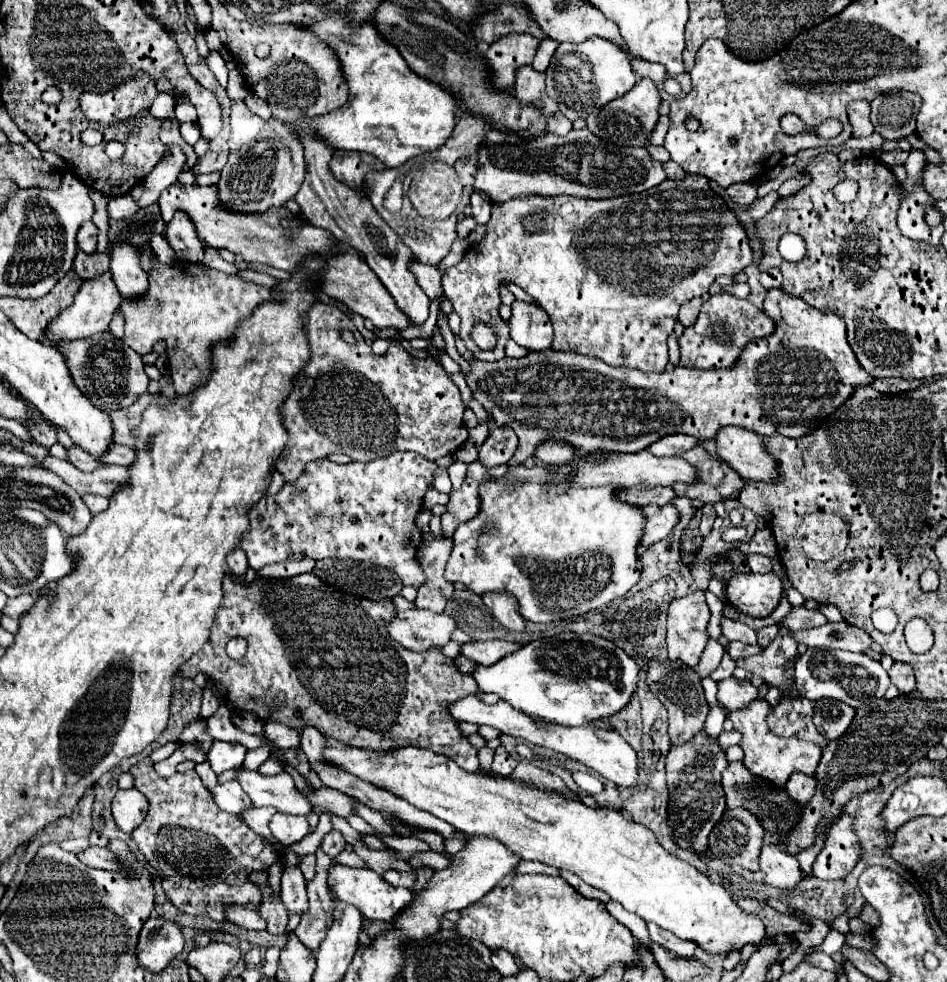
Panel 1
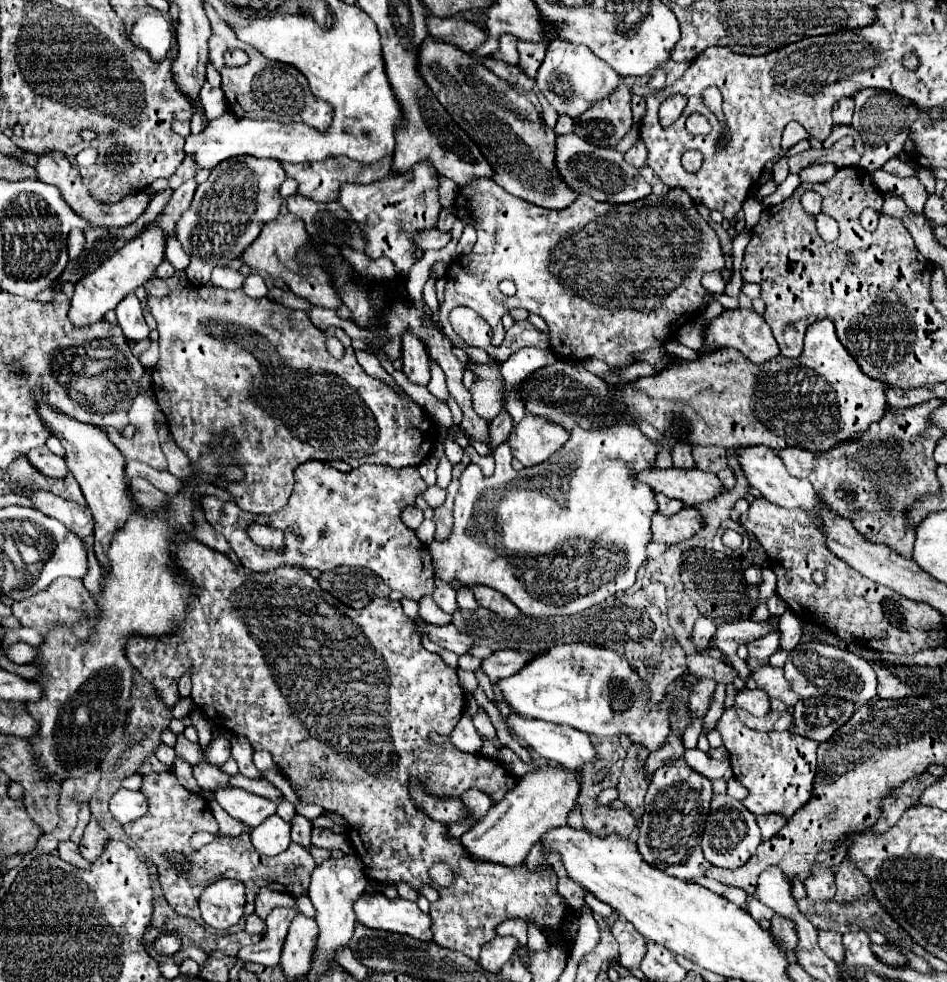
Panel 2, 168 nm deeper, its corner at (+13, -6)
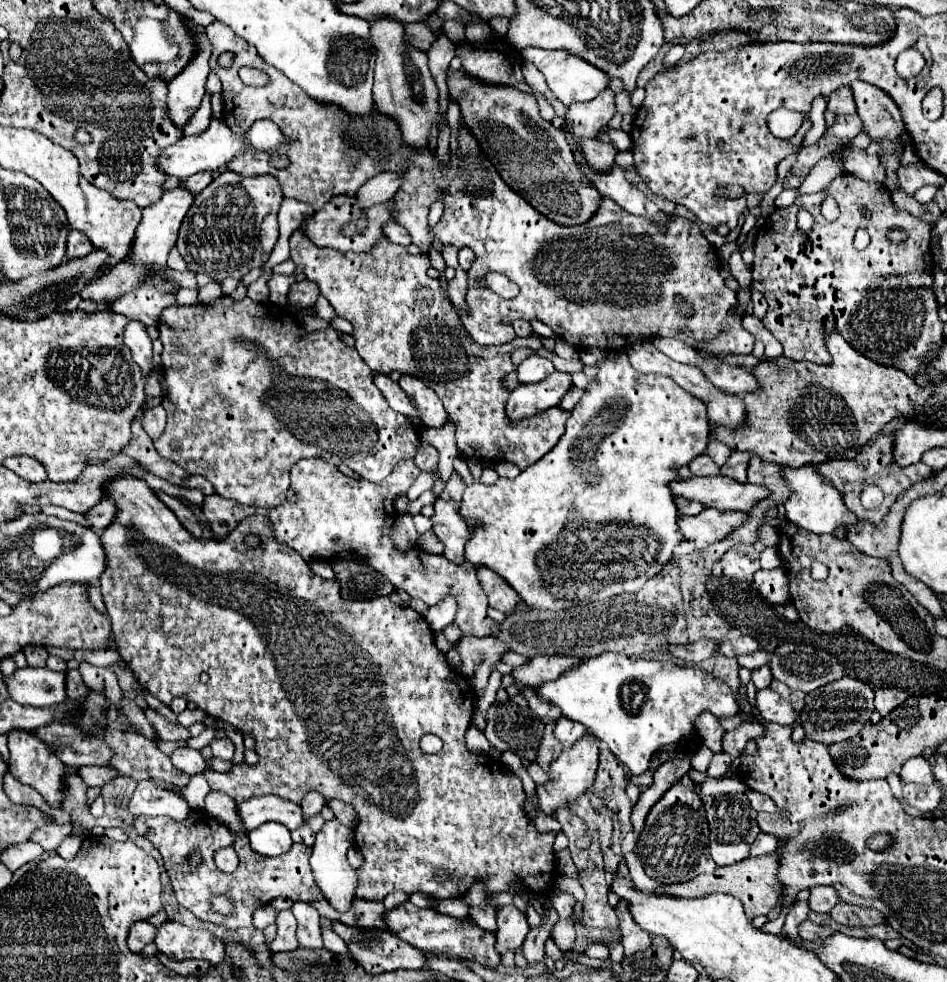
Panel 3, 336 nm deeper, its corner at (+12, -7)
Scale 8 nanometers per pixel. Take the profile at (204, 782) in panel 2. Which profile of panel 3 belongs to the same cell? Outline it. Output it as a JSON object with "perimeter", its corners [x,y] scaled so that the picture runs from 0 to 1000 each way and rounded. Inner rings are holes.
{"perimeter":[[[199,760],[184,764],[182,770],[180,770],[180,774],[182,774],[182,778],[184,778],[188,784],[192,784],[192,786],[196,786],[196,788],[201,788],[201,790],[211,788],[211,786],[218,784],[218,774],[213,772],[211,764],[203,764],[203,762],[199,762]]]}

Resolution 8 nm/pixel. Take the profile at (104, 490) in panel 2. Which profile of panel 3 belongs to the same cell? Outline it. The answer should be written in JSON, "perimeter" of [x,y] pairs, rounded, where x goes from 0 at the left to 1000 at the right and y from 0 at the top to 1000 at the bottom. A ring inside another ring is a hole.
{"perimeter":[[[129,485],[127,489],[118,489],[114,493],[114,507],[122,509],[122,515],[127,517],[127,523],[122,523],[122,530],[114,536],[114,540],[108,542],[108,554],[114,562],[114,578],[110,580],[110,587],[106,589],[106,601],[110,607],[110,615],[114,619],[114,627],[118,631],[118,644],[125,654],[125,664],[129,670],[137,676],[137,680],[144,684],[148,697],[156,701],[165,711],[169,711],[173,717],[180,717],[186,709],[196,709],[201,715],[205,715],[215,727],[234,731],[249,739],[253,745],[270,745],[270,768],[275,770],[270,780],[262,780],[260,776],[248,778],[245,776],[243,786],[224,786],[218,782],[215,790],[224,804],[237,807],[249,817],[258,817],[268,811],[279,809],[291,809],[300,815],[317,819],[321,813],[321,807],[334,804],[344,815],[361,815],[365,819],[372,819],[378,827],[378,841],[374,845],[376,849],[376,864],[384,872],[382,882],[376,886],[378,890],[378,902],[376,912],[384,916],[403,916],[414,906],[446,906],[448,910],[456,914],[471,914],[471,912],[490,912],[494,904],[498,902],[501,894],[511,894],[515,900],[515,908],[536,908],[539,898],[551,898],[558,902],[560,908],[572,910],[572,900],[585,900],[585,847],[568,847],[558,829],[553,827],[555,809],[551,804],[551,796],[547,790],[539,790],[530,786],[530,780],[520,770],[505,770],[498,768],[492,762],[492,743],[498,735],[501,725],[501,703],[494,697],[494,692],[488,686],[482,686],[477,680],[473,680],[473,674],[469,666],[458,658],[458,646],[452,640],[446,625],[437,623],[433,617],[416,615],[410,607],[408,609],[395,609],[395,611],[376,611],[365,613],[359,607],[359,593],[355,589],[342,591],[334,587],[325,572],[315,564],[308,562],[308,558],[300,558],[300,554],[291,554],[287,550],[287,540],[275,530],[275,525],[264,525],[266,530],[253,532],[243,546],[237,550],[224,550],[224,548],[205,548],[184,525],[184,521],[167,509],[167,505],[156,497],[152,489],[146,489],[141,485]],[[141,538],[144,542],[137,542]],[[262,542],[275,542],[279,546],[279,558],[266,562],[264,558],[258,558],[258,546]],[[245,587],[245,591],[241,591]],[[215,686],[215,692],[213,692]],[[448,747],[460,747],[467,752],[467,764],[460,768],[450,768],[444,764],[444,752]],[[456,894],[471,894],[471,898],[460,898]]]}

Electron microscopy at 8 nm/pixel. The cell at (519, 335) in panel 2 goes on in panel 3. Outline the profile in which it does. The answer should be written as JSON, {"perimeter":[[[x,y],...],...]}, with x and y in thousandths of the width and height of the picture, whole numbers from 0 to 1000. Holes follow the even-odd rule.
{"perimeter":[[[313,234],[313,236],[306,240],[306,263],[308,263],[308,267],[310,267],[313,271],[319,269],[319,277],[323,279],[323,283],[325,283],[325,285],[332,285],[332,287],[338,291],[340,301],[346,303],[346,308],[351,310],[355,322],[359,322],[359,324],[363,324],[363,326],[367,326],[367,328],[372,330],[372,334],[374,334],[374,336],[372,336],[374,352],[376,352],[376,356],[378,356],[378,360],[380,360],[380,365],[382,365],[395,379],[399,379],[399,381],[422,379],[422,381],[433,381],[433,383],[441,383],[441,385],[446,383],[448,391],[452,391],[452,395],[456,395],[456,397],[465,403],[465,407],[469,409],[469,415],[471,415],[471,420],[473,420],[473,428],[482,434],[482,456],[484,456],[486,464],[490,464],[490,466],[494,466],[494,468],[513,466],[511,470],[522,470],[522,473],[524,473],[524,470],[541,470],[541,473],[545,473],[549,479],[555,479],[560,473],[568,470],[574,462],[579,462],[579,460],[587,454],[587,450],[589,450],[591,444],[596,442],[596,432],[598,432],[598,428],[600,428],[600,424],[602,424],[600,418],[593,418],[591,413],[585,413],[585,415],[581,415],[581,418],[577,418],[577,420],[572,420],[572,422],[566,422],[566,424],[560,424],[560,426],[551,426],[551,428],[547,428],[547,430],[543,430],[543,432],[541,432],[541,430],[536,428],[536,424],[534,424],[534,407],[536,407],[539,397],[532,393],[532,385],[543,377],[541,367],[539,367],[539,358],[541,358],[543,354],[549,354],[549,352],[560,352],[564,358],[567,358],[573,354],[572,344],[564,340],[564,342],[558,344],[558,346],[555,346],[555,344],[545,344],[545,346],[541,346],[541,348],[536,348],[536,350],[524,352],[522,356],[505,354],[505,350],[492,340],[490,332],[486,330],[484,318],[482,318],[482,314],[475,310],[475,305],[471,303],[471,299],[469,299],[469,295],[467,295],[465,283],[454,283],[454,281],[452,281],[452,273],[454,273],[454,263],[452,263],[452,261],[448,261],[448,259],[435,261],[435,259],[429,257],[427,251],[418,251],[418,248],[414,248],[410,242],[399,244],[391,257],[382,257],[382,259],[376,259],[376,257],[359,257],[359,255],[353,255],[353,253],[334,253],[317,234]]]}

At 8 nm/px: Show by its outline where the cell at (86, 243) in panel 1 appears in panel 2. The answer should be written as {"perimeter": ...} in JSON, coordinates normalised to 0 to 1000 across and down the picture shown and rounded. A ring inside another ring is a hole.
{"perimeter":[[[75,233],[73,237],[73,264],[81,264],[90,252],[90,241],[86,233]]]}

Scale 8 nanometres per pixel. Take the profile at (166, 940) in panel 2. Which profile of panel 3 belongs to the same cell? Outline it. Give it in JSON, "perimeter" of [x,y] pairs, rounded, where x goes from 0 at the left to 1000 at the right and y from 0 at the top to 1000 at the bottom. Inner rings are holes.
{"perimeter":[[[175,939],[167,945],[165,965],[184,978],[209,976],[230,982],[237,978],[237,959],[215,945],[199,945],[190,939]]]}

